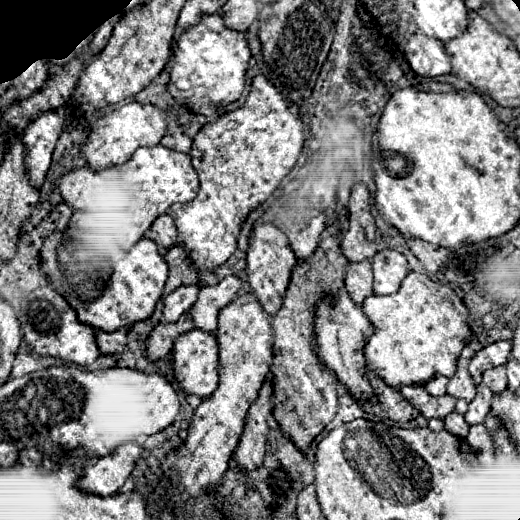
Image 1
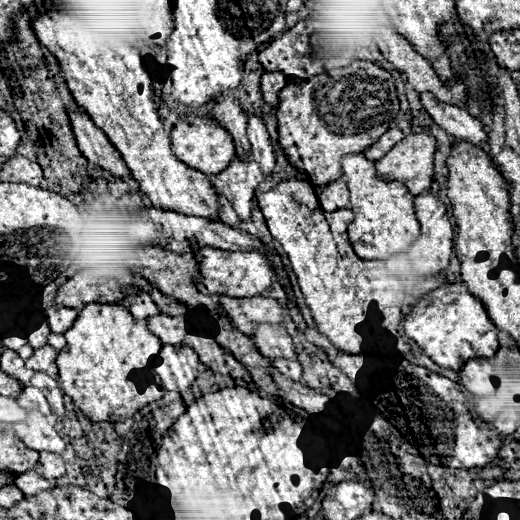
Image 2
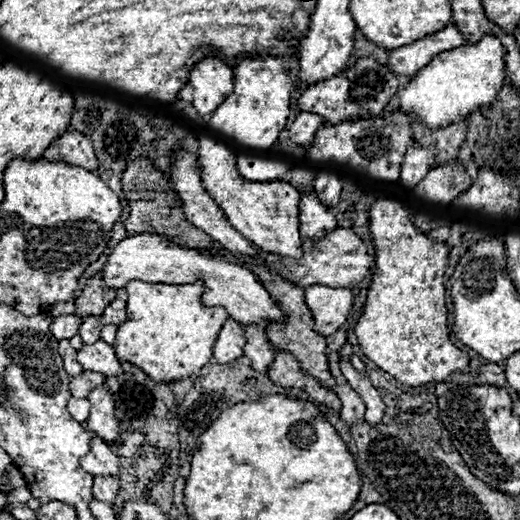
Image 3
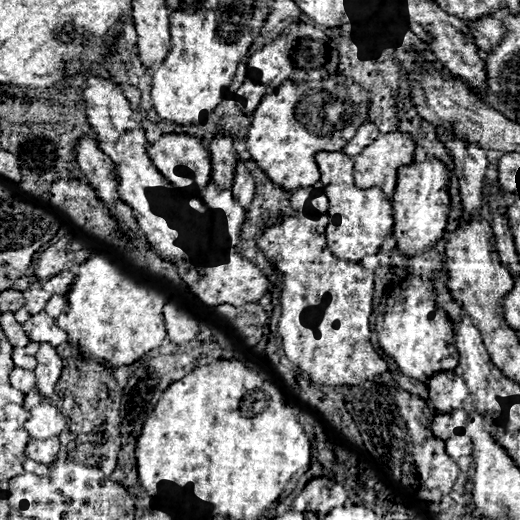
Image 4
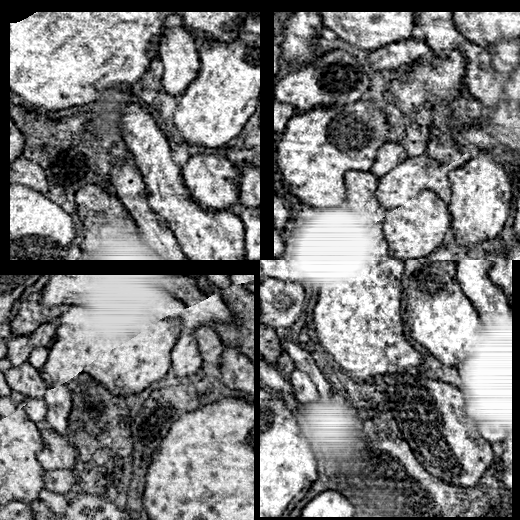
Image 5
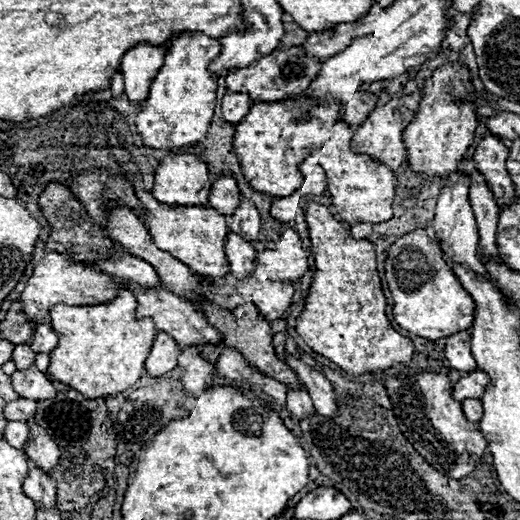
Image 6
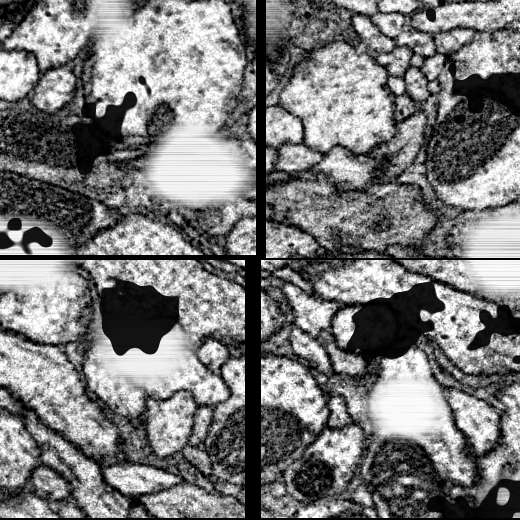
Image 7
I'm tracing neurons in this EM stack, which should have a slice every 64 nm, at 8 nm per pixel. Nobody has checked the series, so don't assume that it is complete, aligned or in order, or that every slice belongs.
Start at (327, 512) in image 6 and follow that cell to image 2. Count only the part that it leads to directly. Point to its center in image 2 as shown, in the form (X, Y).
(346, 502)

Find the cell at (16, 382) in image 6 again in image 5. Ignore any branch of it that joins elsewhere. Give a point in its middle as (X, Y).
(25, 379)

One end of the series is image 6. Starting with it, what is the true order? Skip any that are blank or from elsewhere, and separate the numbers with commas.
6, 3, 5, 4, 1, 7, 2

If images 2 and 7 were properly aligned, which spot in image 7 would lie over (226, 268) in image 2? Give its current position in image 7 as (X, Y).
(288, 237)

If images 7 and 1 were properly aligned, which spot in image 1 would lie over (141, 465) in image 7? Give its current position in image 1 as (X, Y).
(51, 160)

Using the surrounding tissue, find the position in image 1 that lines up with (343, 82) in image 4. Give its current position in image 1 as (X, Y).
(51, 272)

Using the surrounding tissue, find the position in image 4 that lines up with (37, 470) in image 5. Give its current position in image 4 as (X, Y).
(26, 445)

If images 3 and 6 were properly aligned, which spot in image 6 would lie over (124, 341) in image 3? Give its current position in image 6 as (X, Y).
(53, 365)

